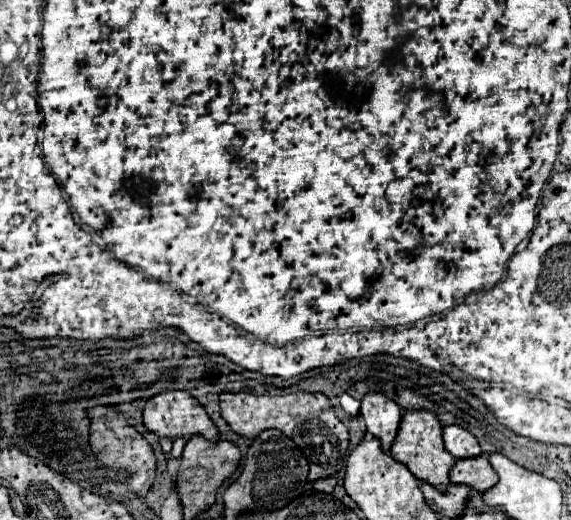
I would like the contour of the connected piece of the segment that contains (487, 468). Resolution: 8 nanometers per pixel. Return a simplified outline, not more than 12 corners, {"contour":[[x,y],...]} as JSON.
{"contour":[[485,457],[459,459],[451,483],[487,491],[497,473]]}

